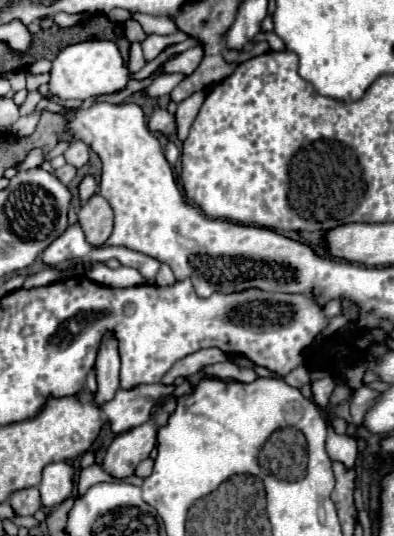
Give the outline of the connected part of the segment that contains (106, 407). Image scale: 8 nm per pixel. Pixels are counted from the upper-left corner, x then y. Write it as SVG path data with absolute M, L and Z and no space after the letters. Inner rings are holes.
M148 384L130 390L118 388L114 398L102 404L104 414L110 420L112 432L122 434L144 424L150 418L154 404L172 394L174 390L174 384Z

